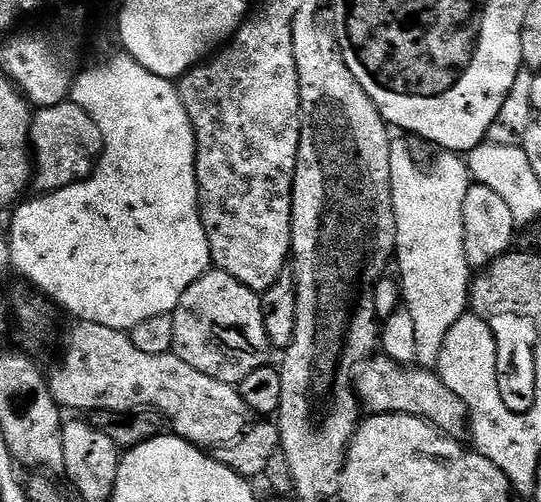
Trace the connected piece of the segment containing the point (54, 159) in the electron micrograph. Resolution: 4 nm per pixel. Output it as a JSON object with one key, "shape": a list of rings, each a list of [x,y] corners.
{"shape":[[[67,99],[47,109],[38,109],[30,122],[30,148],[32,150],[32,185],[39,194],[54,193],[77,181],[85,181],[94,171],[96,159],[102,156],[102,132],[92,123],[89,115]]]}

